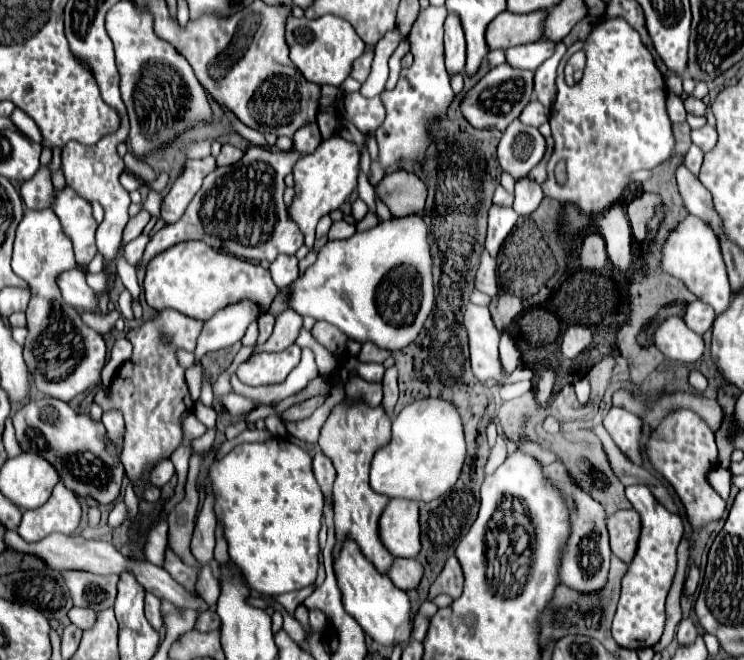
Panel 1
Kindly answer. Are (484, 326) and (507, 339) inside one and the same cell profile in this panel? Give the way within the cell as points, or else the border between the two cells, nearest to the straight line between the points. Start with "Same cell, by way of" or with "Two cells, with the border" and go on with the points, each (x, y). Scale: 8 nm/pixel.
Two cells, with the border (502, 333), (499, 346), (500, 359), (503, 368), (505, 368), (509, 373)

